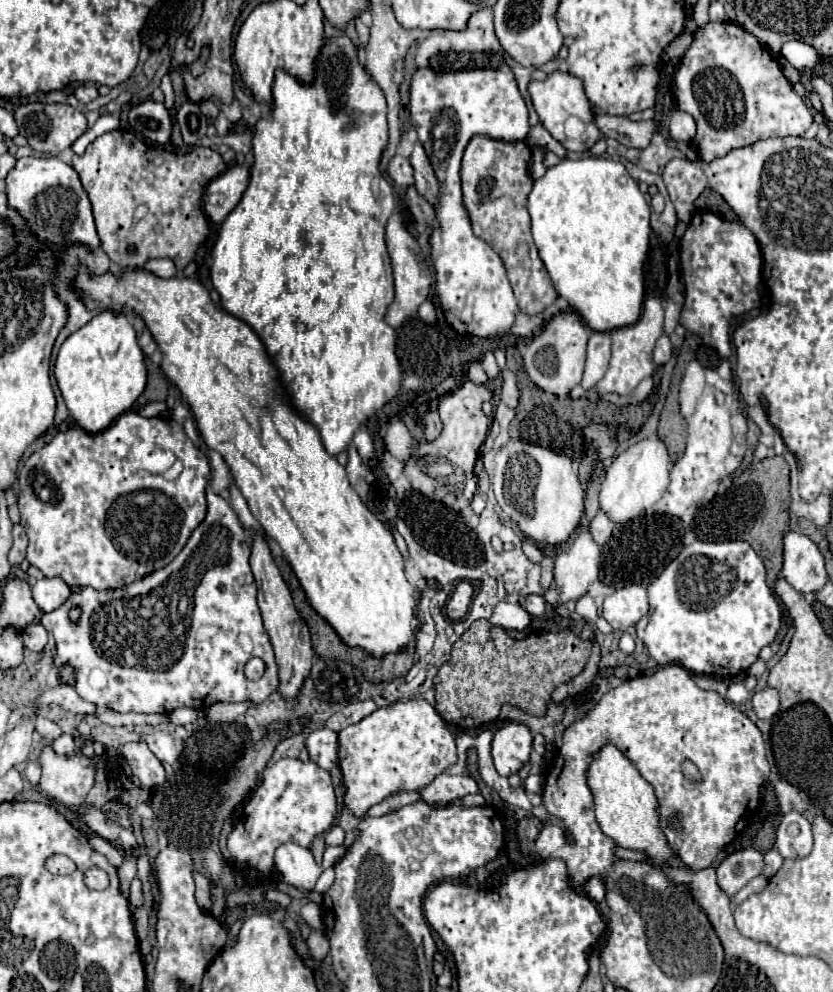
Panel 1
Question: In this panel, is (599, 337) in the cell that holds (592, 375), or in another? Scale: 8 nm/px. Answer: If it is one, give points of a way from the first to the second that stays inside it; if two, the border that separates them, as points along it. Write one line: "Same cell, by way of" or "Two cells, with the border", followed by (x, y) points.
Same cell, by way of (590, 351)

